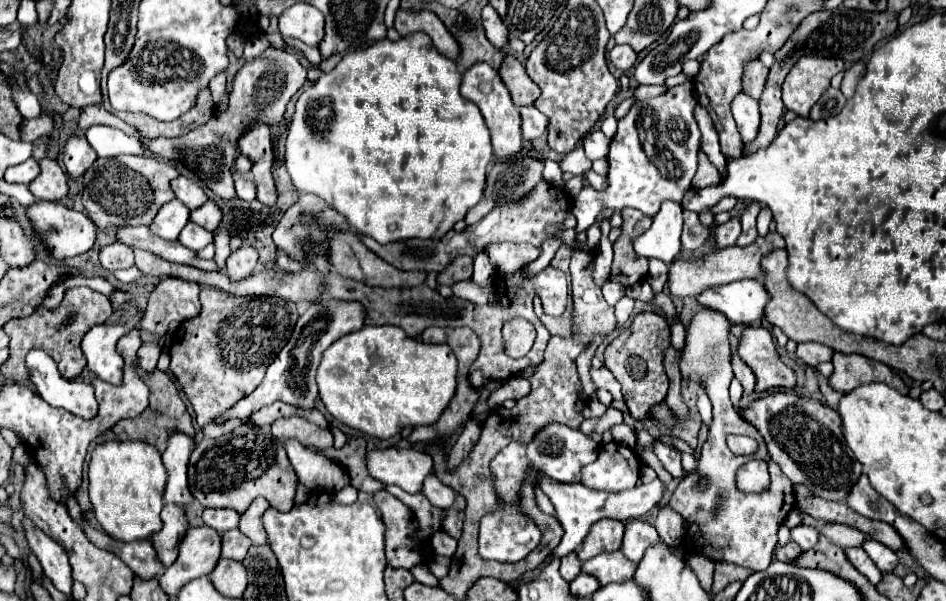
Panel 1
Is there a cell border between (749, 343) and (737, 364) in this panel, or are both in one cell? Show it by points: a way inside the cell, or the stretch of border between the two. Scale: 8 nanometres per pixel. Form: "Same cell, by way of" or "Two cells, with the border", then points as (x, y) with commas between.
Two cells, with the border (737, 355), (740, 356), (740, 358), (752, 369), (752, 372), (754, 372), (754, 376), (756, 377), (756, 385), (754, 392)

